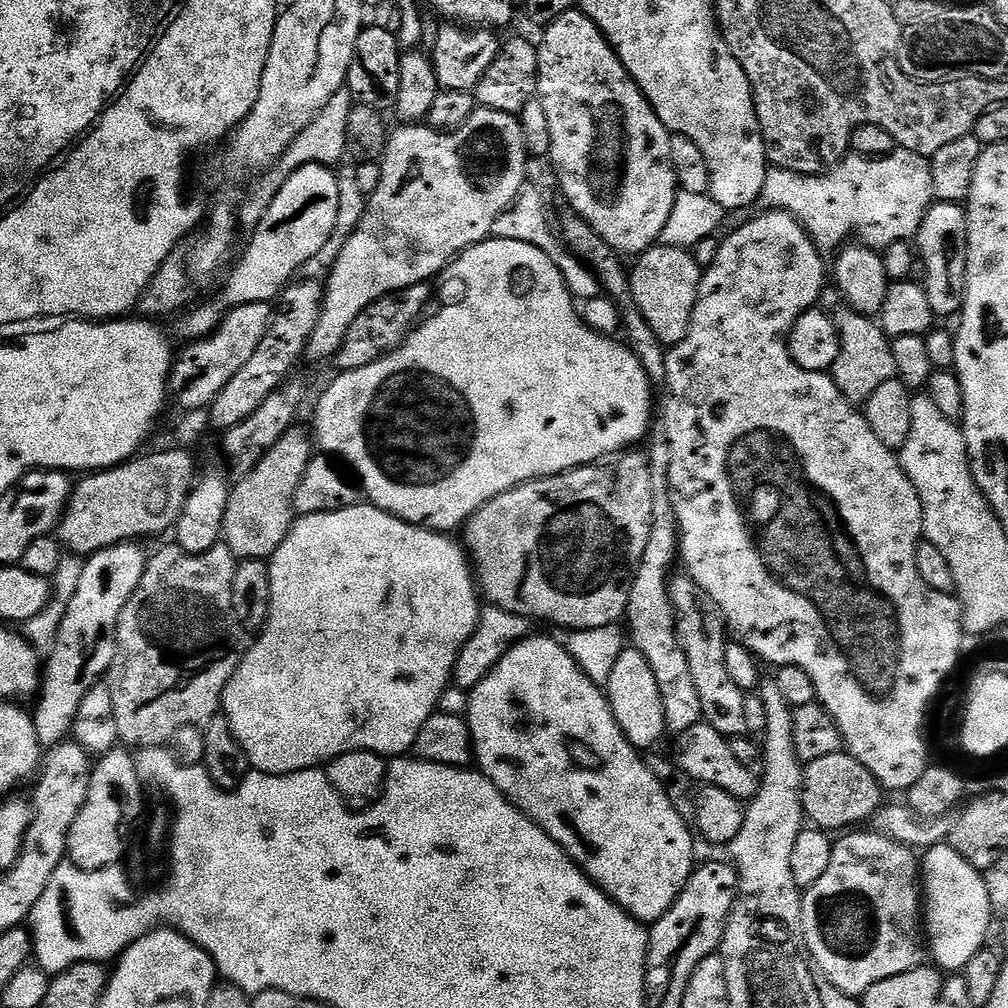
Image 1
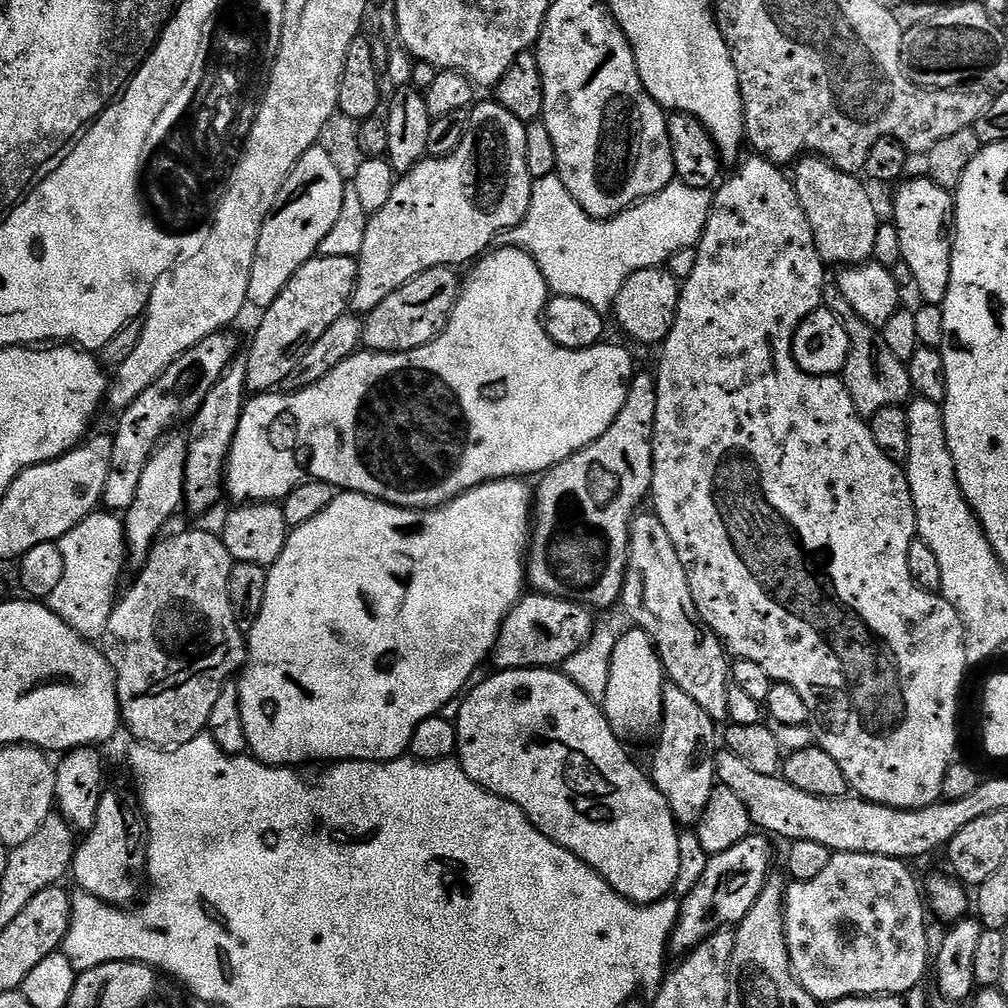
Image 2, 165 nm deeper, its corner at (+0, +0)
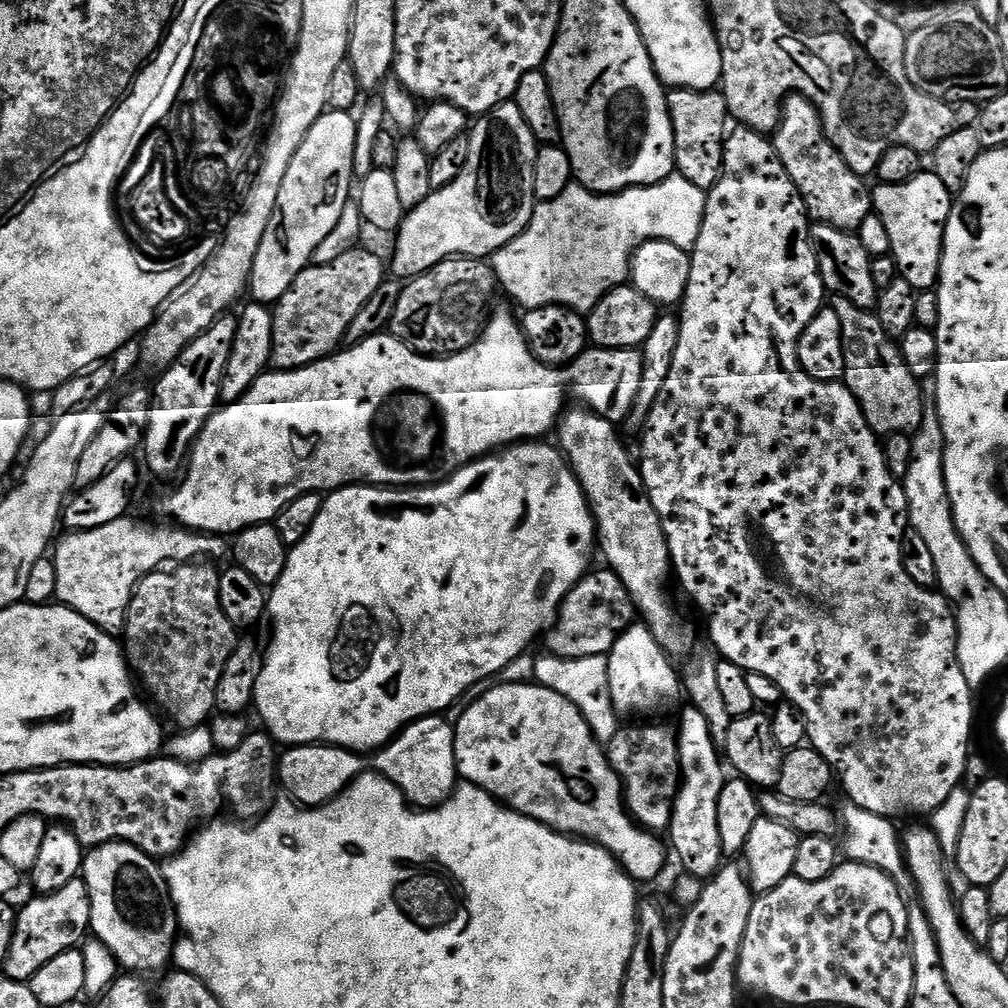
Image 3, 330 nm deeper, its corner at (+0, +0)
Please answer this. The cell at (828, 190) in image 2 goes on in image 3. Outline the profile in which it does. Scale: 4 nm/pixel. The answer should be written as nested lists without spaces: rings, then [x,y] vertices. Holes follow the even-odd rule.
[[[793,94],[784,99],[780,124],[774,133],[774,143],[778,158],[782,158],[782,166],[786,166],[786,174],[790,174],[790,182],[798,186],[798,194],[802,194],[804,205],[808,207],[809,217],[813,221],[828,224],[832,228],[841,228],[843,232],[855,233],[866,222],[868,216],[873,215],[873,189],[867,188],[865,177],[859,176],[838,154],[838,150],[824,133],[824,124],[820,120],[820,111],[802,95]]]

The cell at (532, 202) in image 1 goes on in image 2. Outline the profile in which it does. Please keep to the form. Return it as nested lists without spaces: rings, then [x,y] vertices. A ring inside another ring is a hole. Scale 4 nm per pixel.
[[[553,174],[535,181],[530,194],[530,206],[522,223],[509,232],[496,237],[496,248],[522,248],[530,253],[538,270],[542,270],[542,278],[546,278],[549,293],[570,298],[582,298],[594,310],[608,314],[616,307],[618,290],[630,278],[630,274],[638,274],[638,270],[659,268],[667,265],[678,250],[695,248],[700,243],[706,230],[708,215],[712,209],[713,193],[706,188],[691,188],[679,182],[667,184],[658,194],[633,204],[624,212],[619,212],[611,220],[596,220],[566,190],[560,177]]]

